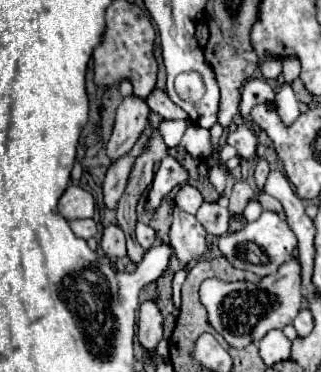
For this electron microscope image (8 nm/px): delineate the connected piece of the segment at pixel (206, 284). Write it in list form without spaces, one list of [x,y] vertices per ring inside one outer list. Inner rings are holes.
[[[297,254],[283,262],[277,272],[263,276],[259,282],[223,282],[219,278],[207,278],[199,288],[201,304],[207,308],[211,326],[233,346],[245,348],[251,342],[259,342],[269,330],[283,328],[293,322],[303,302],[301,288],[301,264]]]

